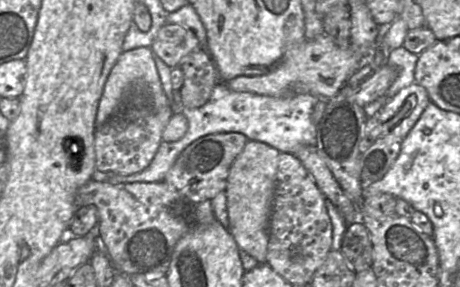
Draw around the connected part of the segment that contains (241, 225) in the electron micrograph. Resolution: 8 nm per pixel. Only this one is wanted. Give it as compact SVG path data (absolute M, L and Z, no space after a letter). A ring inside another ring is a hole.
M248 140L243 151L230 167L226 195L229 228L239 249L260 264L266 264L269 241L268 226L271 215L276 173L280 152L260 141Z

